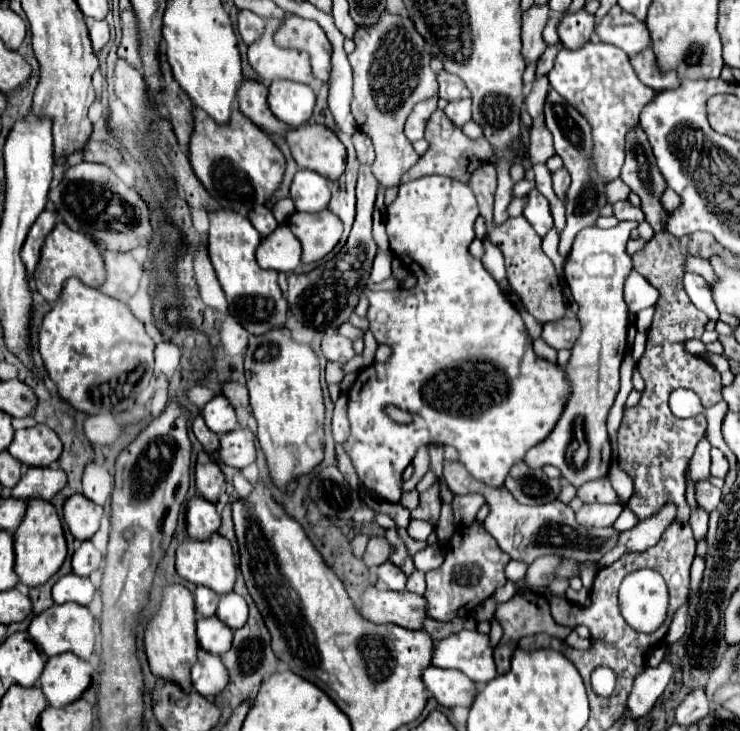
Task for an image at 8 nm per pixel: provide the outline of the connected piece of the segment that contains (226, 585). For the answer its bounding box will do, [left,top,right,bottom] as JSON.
[177,534,235,594]

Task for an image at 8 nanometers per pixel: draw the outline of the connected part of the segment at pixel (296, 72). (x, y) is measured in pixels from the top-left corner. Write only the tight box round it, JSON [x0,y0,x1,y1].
[247,18,313,84]

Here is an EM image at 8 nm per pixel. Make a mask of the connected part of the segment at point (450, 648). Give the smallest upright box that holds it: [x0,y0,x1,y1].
[433,630,497,684]

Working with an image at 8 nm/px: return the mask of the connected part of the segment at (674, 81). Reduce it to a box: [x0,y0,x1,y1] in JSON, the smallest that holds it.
[631,48,681,92]

